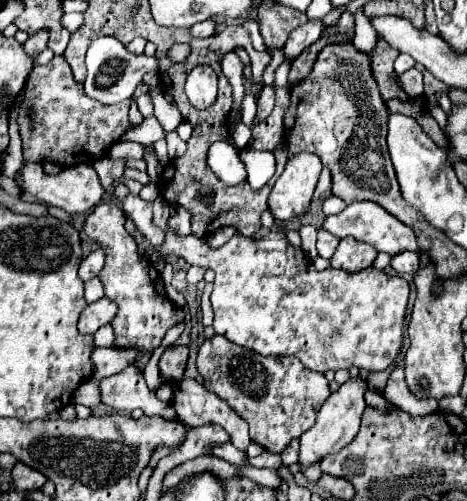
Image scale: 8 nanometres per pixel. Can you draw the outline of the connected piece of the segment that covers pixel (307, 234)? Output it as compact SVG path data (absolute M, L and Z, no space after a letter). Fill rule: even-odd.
M307 224L307 226L303 226L303 228L299 230L299 234L301 234L301 250L303 250L303 254L305 254L309 260L317 258L317 250L315 250L315 234L317 234L317 226Z

